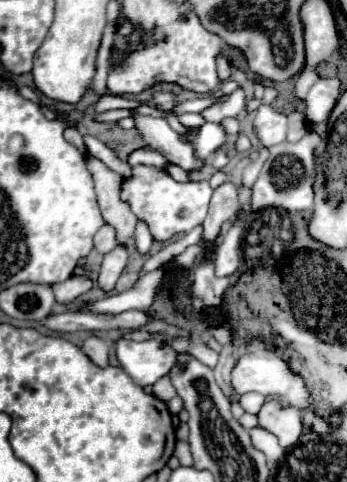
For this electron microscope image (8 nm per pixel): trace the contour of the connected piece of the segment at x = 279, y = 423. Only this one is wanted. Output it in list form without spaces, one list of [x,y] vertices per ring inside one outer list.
[[[266,401],[258,415],[258,425],[278,437],[280,445],[292,447],[302,435],[302,411],[282,407],[276,401]]]

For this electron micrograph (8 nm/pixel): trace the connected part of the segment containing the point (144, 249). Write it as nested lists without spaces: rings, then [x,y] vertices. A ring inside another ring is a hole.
[[[138,219],[136,223],[136,231],[134,231],[134,241],[136,241],[136,249],[140,253],[148,253],[152,247],[152,235],[148,231],[148,225],[144,221]]]

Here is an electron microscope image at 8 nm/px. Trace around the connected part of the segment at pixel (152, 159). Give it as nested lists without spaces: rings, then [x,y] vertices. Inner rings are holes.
[[[138,149],[130,155],[130,165],[154,165],[154,167],[162,167],[166,165],[166,159],[164,155],[160,155],[158,151],[152,151],[152,149]]]

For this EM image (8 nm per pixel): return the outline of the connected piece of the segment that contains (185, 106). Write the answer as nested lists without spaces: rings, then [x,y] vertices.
[[[198,98],[195,100],[184,100],[176,107],[174,108],[174,112],[176,113],[177,116],[181,115],[182,113],[186,112],[194,112],[194,113],[200,113],[204,109],[208,108],[210,106],[204,105],[202,106],[202,98]]]

